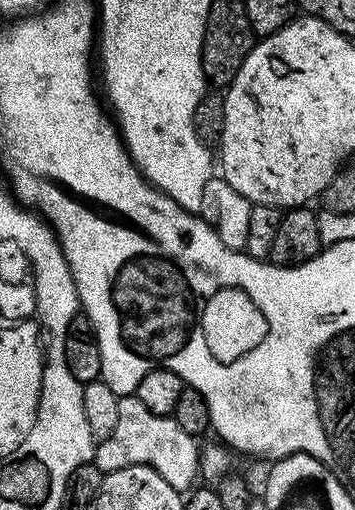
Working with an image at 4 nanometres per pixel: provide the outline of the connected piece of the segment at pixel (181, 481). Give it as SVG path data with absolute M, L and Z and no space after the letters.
M136 394L119 398L119 418L111 437L100 440L93 452L93 462L103 472L127 469L127 465L147 465L171 485L171 489L185 493L199 479L199 443L194 436L183 433L168 415L156 415L139 401Z

